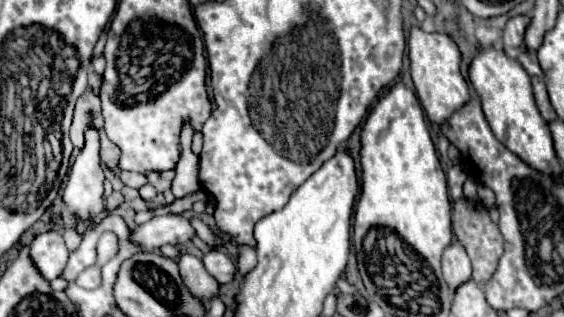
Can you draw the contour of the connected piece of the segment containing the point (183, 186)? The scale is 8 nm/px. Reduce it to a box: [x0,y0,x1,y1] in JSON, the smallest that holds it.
[171,122,199,198]

